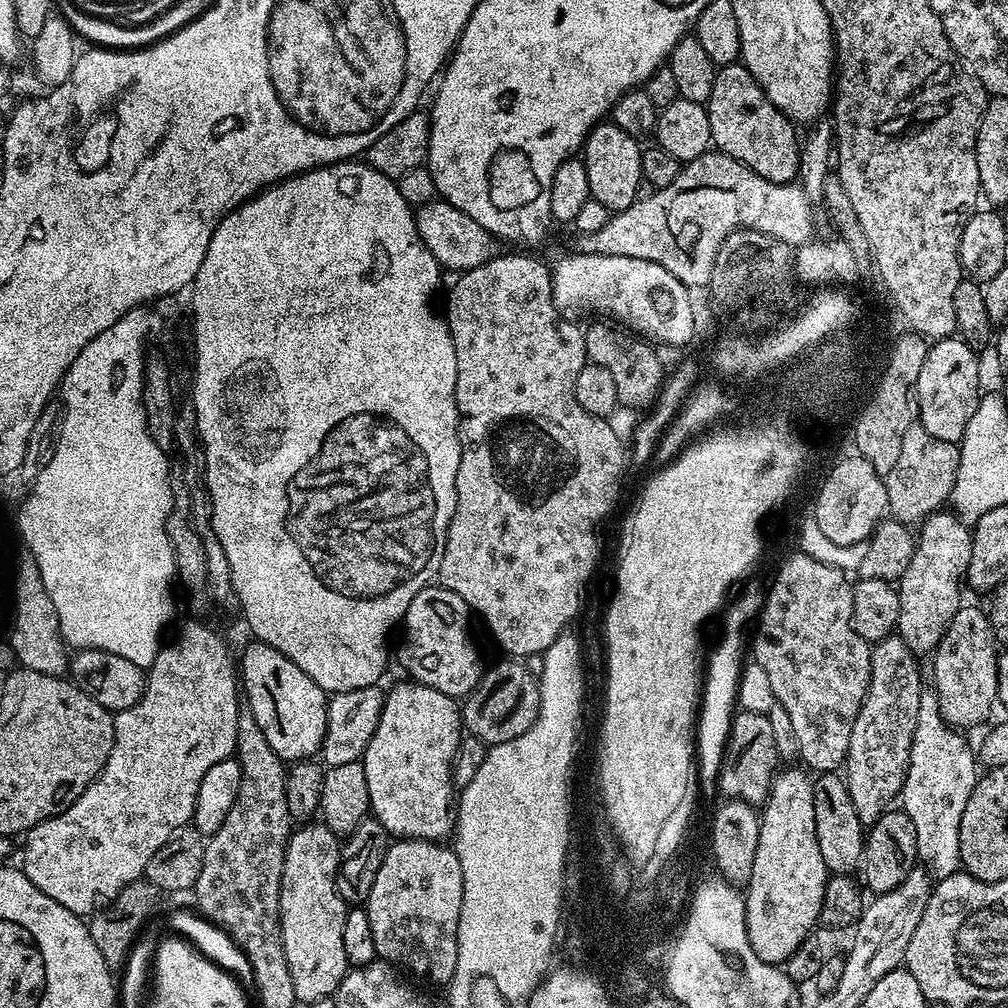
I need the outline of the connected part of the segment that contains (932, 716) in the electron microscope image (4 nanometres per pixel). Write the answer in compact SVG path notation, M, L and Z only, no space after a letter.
M923 657L920 665L920 684L922 686L919 695L918 723L915 726L914 738L911 740L910 762L908 763L907 776L901 788L900 808L914 824L914 830L918 839L917 857L938 878L952 876L961 869L961 851L958 845L958 826L961 825L962 811L965 810L970 794L978 779L976 764L978 760L975 751L971 750L963 733L952 729L941 718L941 710L938 706L938 694L934 682L934 668L931 657Z

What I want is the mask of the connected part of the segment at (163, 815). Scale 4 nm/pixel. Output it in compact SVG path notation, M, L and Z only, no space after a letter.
M200 620L190 621L177 634L176 641L173 644L165 643L161 647L160 652L154 658L154 662L146 670L144 693L140 701L126 710L115 713L114 746L110 750L110 758L106 758L106 766L96 775L96 781L62 814L34 826L23 837L24 864L22 863L22 871L28 875L30 882L34 882L34 886L38 886L38 890L42 890L42 894L54 898L54 902L66 906L66 910L70 910L75 916L81 918L91 917L100 909L108 907L114 897L127 884L132 884L145 875L150 858L154 858L154 854L158 854L158 850L162 850L162 846L179 828L185 827L191 821L198 798L198 786L202 786L203 776L208 773L210 766L215 766L217 762L229 759L236 751L238 714L241 707L242 688L238 683L238 664L234 659L234 652L232 656L227 642L210 625L203 624Z

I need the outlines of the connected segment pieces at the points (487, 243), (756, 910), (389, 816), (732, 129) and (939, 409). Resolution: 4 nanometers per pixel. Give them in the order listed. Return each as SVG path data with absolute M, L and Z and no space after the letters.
M433 198L433 200L426 201L421 208L417 207L414 215L418 234L422 238L426 250L430 250L430 254L434 254L441 269L448 271L449 268L452 274L468 272L471 268L482 266L497 255L498 241L496 237L490 235L482 226L478 226L478 222L474 222L474 218L470 218L470 214L462 214L462 210L458 210L458 206L450 206L450 202Z
M800 766L777 771L759 813L758 851L743 897L750 946L767 964L783 965L820 919L822 894L826 894L830 873L822 862L814 830L812 781L813 777Z
M407 683L396 684L392 689L387 689L378 726L362 757L366 770L366 790L370 790L370 812L388 831L389 837L440 842L454 828L452 759L462 735L461 709L453 697L425 684Z
M743 63L725 64L714 78L707 105L712 144L730 158L742 162L754 174L762 174L770 182L791 184L800 170L798 132L793 121L766 98L762 86Z
M960 338L935 341L929 347L926 362L922 362L922 370L918 373L918 423L934 434L934 438L942 438L942 442L956 444L962 439L966 424L973 417L981 398L980 364L972 352L975 352L973 345Z

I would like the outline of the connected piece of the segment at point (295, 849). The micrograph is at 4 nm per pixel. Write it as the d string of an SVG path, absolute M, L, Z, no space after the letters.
M323 822L297 827L286 846L280 891L280 933L286 950L286 966L290 966L290 978L294 978L294 994L304 1006L327 996L335 997L336 987L350 971L346 949L342 947L342 929L349 905L336 889L341 851L341 837Z

